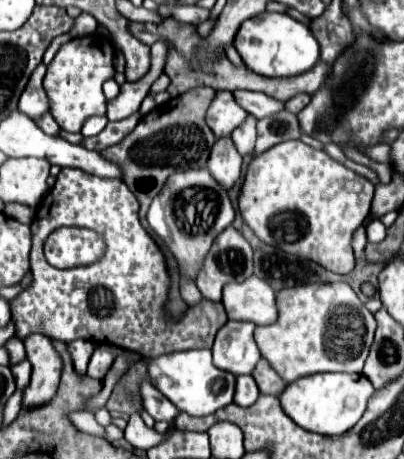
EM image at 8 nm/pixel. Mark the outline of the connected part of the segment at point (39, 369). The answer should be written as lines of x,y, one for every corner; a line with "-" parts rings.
28,335
24,339
24,345
26,357
32,363
32,379
24,389
22,407
38,407
52,399
60,381
62,359
46,335

